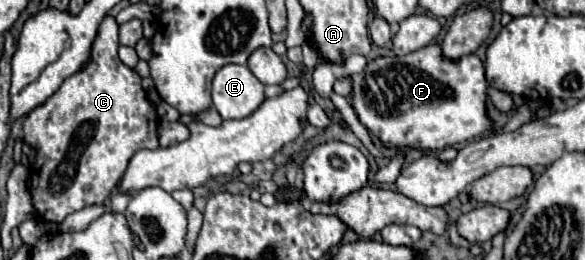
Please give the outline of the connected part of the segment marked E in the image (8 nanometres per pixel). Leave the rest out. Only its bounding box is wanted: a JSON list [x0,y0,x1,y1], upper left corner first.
[212,65,264,119]

